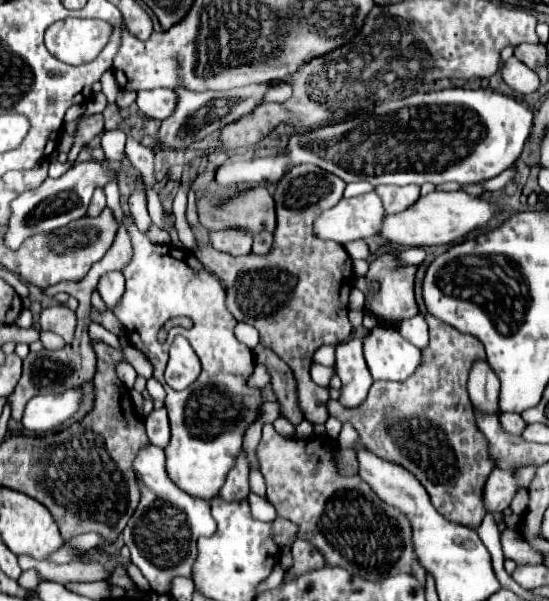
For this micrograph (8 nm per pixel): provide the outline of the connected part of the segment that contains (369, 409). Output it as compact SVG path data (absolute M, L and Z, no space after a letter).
M424 313L424 317L430 329L430 343L422 349L422 363L414 375L400 383L376 381L358 409L346 409L330 399L326 403L330 417L324 425L327 435L337 438L342 427L340 421L350 421L358 429L364 447L372 447L382 459L406 465L422 481L432 505L444 519L476 529L486 515L482 487L494 463L488 455L486 439L482 439L474 425L466 383L472 361L476 357L484 359L486 353L474 335L460 333L444 321L430 317L430 313Z

